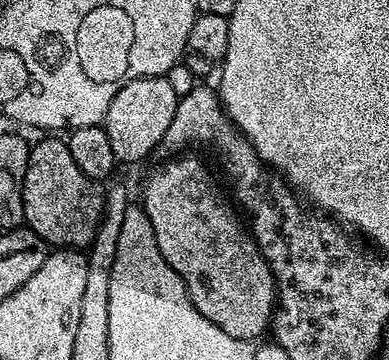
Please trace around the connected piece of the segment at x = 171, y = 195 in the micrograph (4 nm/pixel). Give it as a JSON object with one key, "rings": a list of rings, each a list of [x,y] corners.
{"rings":[[[188,154],[168,158],[172,160],[158,165],[144,184],[142,207],[154,230],[158,250],[162,250],[162,258],[166,258],[168,265],[182,278],[190,302],[194,302],[202,318],[214,322],[218,330],[226,330],[230,338],[256,342],[263,332],[265,335],[269,331],[272,313],[276,310],[276,280],[245,221],[241,217],[240,221],[232,213],[233,205],[224,201],[207,166],[192,156],[184,155]]]}

